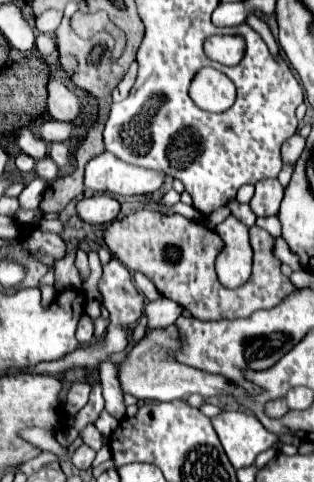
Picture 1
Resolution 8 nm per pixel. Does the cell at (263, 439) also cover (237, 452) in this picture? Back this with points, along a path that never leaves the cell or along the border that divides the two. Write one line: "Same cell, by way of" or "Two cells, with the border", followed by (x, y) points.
Same cell, by way of (249, 443)

